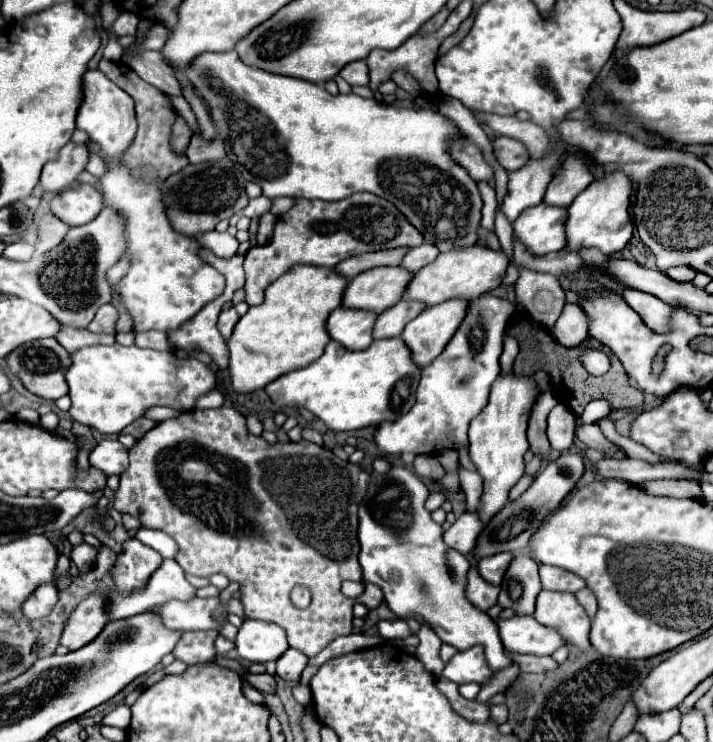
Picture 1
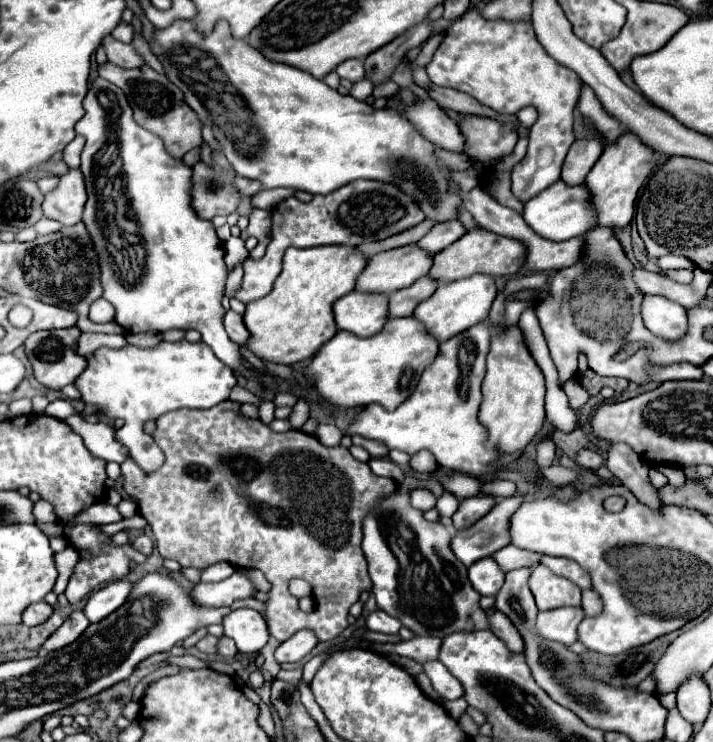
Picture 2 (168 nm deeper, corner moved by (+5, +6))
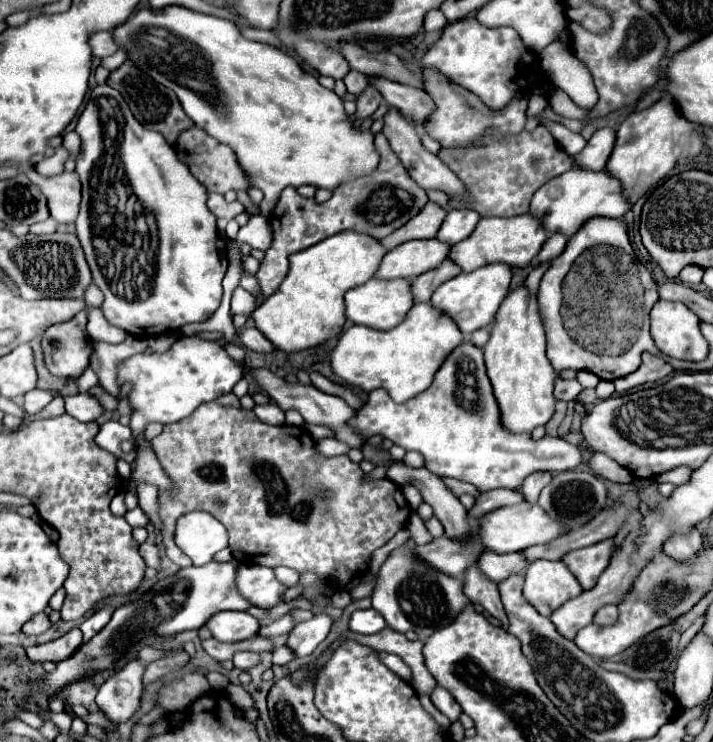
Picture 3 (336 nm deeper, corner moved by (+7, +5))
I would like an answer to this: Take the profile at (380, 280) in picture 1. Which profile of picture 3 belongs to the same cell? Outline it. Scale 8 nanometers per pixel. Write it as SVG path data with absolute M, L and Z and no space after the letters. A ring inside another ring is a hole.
M417 239L401 243L383 257L377 277L417 277L433 267L439 267L443 259L449 255L449 249L451 245L441 243L439 239Z

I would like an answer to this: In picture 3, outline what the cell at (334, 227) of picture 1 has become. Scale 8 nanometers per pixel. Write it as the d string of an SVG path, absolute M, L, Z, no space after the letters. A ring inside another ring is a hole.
M383 133L375 135L375 149L381 157L379 167L363 177L343 183L333 191L333 197L325 203L317 203L315 199L305 199L297 193L295 187L285 187L277 207L269 215L269 223L273 227L273 245L265 253L265 261L259 267L257 279L261 283L263 299L277 291L281 281L289 273L289 255L299 253L335 233L341 231L357 231L377 239L385 239L395 229L403 227L409 219L413 219L429 201L425 189L421 189L401 165L399 157L389 147L389 141Z

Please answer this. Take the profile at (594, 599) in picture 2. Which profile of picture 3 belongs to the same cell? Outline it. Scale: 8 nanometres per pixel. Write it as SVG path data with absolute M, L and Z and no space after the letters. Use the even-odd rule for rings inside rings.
M605 605L605 607L601 607L601 609L595 613L593 623L595 623L595 625L613 625L613 623L617 621L617 617L619 617L617 607L615 607L615 605Z

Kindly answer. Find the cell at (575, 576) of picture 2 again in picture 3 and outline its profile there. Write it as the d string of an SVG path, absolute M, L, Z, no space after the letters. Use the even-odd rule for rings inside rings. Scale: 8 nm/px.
M605 539L605 541L599 541L597 545L589 545L585 549L577 549L573 553L567 553L563 557L563 561L573 571L573 575L579 579L581 587L591 589L597 583L599 575L609 565L613 547L615 547L615 541Z

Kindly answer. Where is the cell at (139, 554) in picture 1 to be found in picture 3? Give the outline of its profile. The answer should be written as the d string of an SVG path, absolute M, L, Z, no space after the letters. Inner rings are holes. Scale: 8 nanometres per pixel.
M143 543L143 545L139 547L139 553L141 553L141 557L145 559L145 563L147 563L149 567L159 569L159 561L161 561L161 557L159 557L159 547L157 547L157 545Z

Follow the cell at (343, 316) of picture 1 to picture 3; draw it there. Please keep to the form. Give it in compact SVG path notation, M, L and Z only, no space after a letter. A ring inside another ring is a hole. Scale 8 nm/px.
M373 277L367 283L353 287L351 291L345 293L345 305L347 305L347 317L353 319L357 325L367 325L373 329L393 329L399 325L409 309L415 305L413 295L411 295L411 279L379 279Z

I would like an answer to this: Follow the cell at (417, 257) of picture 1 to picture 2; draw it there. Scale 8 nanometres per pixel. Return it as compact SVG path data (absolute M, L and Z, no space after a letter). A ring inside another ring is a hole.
M449 220L443 224L435 224L431 228L431 232L417 242L417 246L423 248L427 254L435 254L435 252L441 252L443 248L447 248L449 244L453 244L455 240L459 240L463 234L465 234L465 228L461 226L461 222Z

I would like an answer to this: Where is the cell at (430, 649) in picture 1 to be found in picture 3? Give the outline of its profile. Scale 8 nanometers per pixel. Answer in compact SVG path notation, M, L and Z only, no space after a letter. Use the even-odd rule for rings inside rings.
M437 685L435 691L431 693L431 701L433 701L433 705L435 705L451 723L459 719L461 707L459 707L457 701L451 697L451 693L447 693L447 689L443 689L443 687Z

